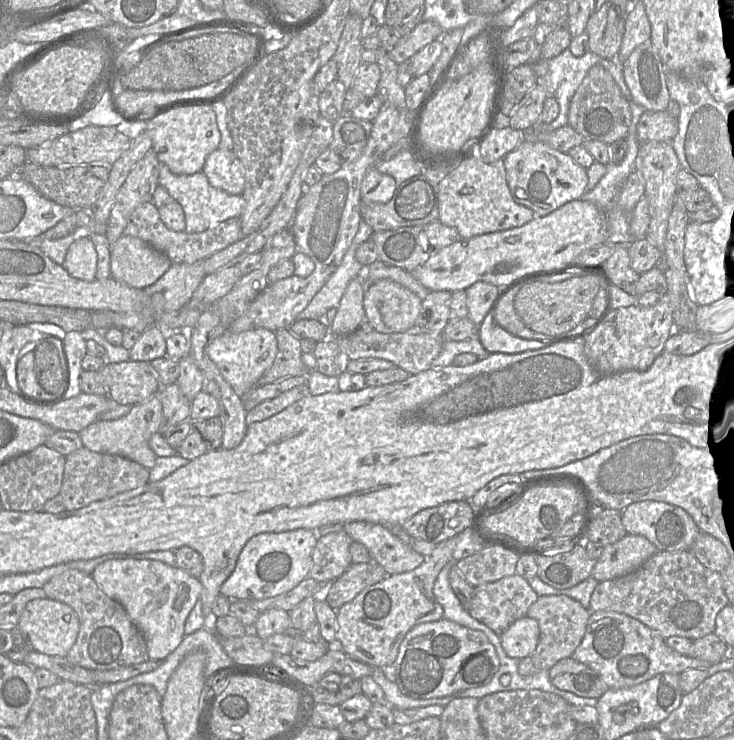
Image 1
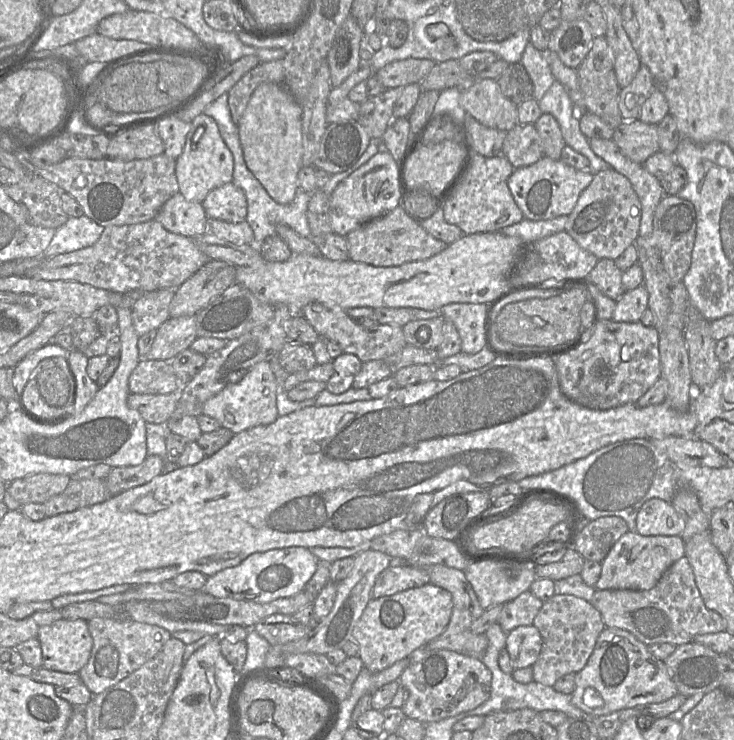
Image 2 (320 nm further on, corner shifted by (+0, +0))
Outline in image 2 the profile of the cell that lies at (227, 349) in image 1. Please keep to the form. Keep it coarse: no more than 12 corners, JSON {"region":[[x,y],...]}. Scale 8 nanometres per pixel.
{"region":[[262,361],[202,413],[234,434],[279,417],[279,382]]}

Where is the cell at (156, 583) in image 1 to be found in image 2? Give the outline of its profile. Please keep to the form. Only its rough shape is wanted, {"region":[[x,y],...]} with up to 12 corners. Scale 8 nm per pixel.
{"region":[[308,548],[257,552],[207,577],[218,598],[269,603],[303,591]]}

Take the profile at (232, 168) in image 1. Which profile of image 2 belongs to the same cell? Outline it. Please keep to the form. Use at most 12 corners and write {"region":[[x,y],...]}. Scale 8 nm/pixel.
{"region":[[232,182],[201,204],[208,219],[246,221],[246,197]]}

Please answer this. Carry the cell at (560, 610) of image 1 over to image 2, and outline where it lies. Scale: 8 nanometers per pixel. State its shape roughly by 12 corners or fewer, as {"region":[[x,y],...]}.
{"region":[[573,595],[543,602],[533,681],[582,670],[606,627]]}

